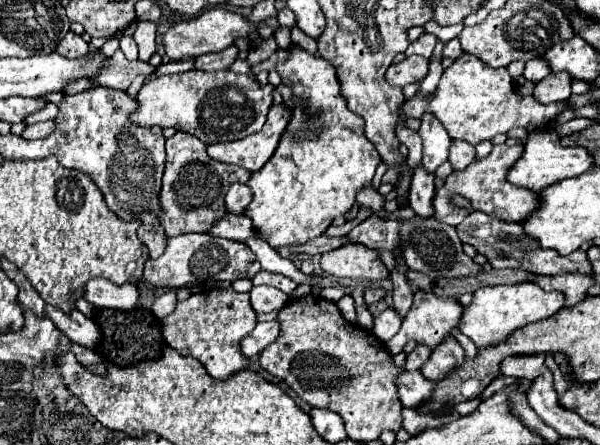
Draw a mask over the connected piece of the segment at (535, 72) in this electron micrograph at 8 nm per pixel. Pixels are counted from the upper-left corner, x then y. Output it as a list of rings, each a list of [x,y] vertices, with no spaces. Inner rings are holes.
[[[539,57],[539,59],[533,59],[533,61],[529,61],[529,63],[525,65],[525,73],[523,73],[523,77],[525,77],[527,81],[539,83],[539,81],[541,81],[543,77],[547,77],[549,73],[551,73],[551,69],[549,69],[547,59]]]

